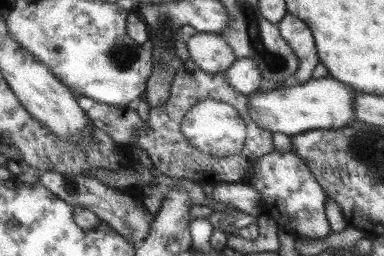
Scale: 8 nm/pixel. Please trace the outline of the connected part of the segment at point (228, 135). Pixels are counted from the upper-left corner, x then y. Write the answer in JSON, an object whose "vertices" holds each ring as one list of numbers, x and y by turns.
{"vertices":[[203,99,189,109,183,118,181,129,190,144,210,153,214,160,240,153,246,140,246,123,237,109,214,99]]}

